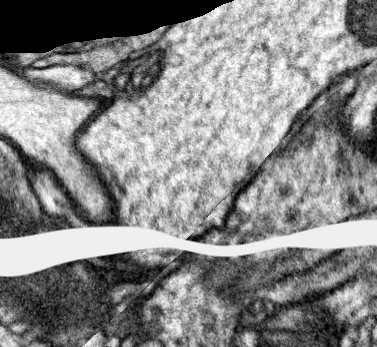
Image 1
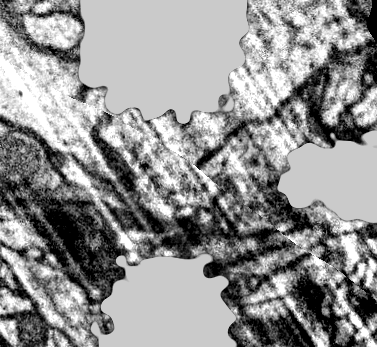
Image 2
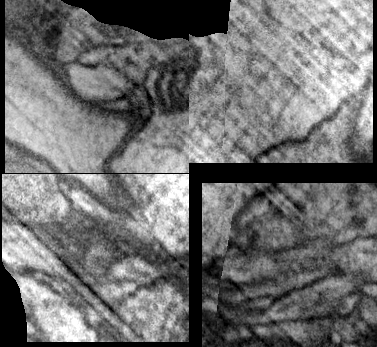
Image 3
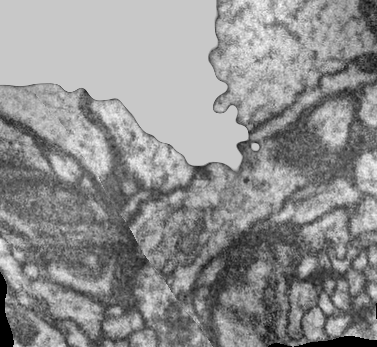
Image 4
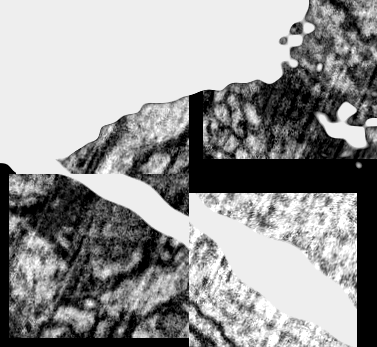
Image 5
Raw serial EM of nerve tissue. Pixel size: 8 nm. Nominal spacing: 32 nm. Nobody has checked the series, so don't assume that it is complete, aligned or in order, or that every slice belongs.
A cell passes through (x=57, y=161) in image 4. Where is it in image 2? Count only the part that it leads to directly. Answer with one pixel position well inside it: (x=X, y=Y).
(x=72, y=172)

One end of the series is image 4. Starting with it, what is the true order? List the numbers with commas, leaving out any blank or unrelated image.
4, 5, 1, 2, 3

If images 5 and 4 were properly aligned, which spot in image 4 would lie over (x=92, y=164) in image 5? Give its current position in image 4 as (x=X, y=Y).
(x=110, y=140)

